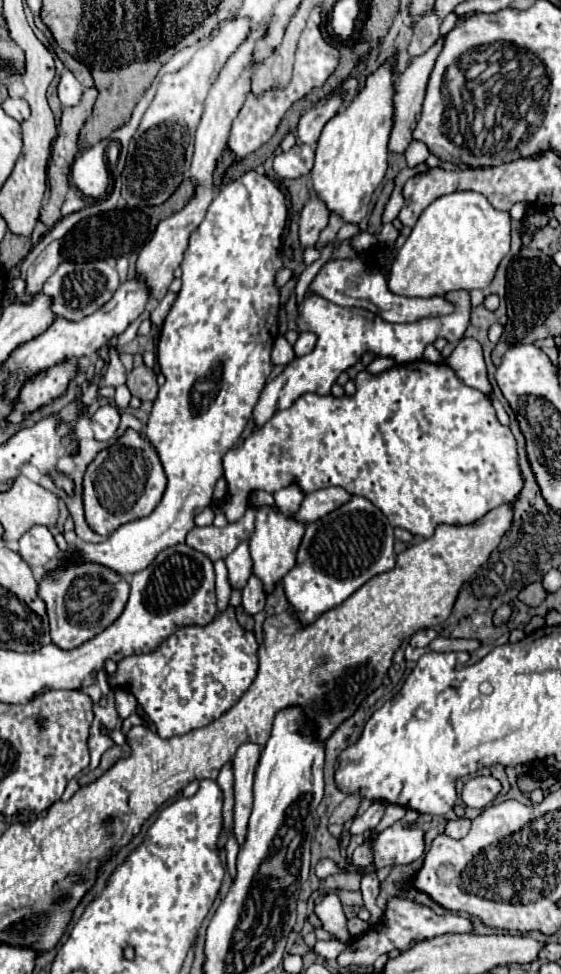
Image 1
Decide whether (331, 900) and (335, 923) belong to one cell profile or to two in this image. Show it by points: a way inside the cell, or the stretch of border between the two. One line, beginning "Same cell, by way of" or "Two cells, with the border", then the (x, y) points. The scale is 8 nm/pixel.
Same cell, by way of (333, 912)

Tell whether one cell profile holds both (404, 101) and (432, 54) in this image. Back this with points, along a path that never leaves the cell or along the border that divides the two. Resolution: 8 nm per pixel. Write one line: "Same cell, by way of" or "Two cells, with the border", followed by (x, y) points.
Same cell, by way of (415, 78)

